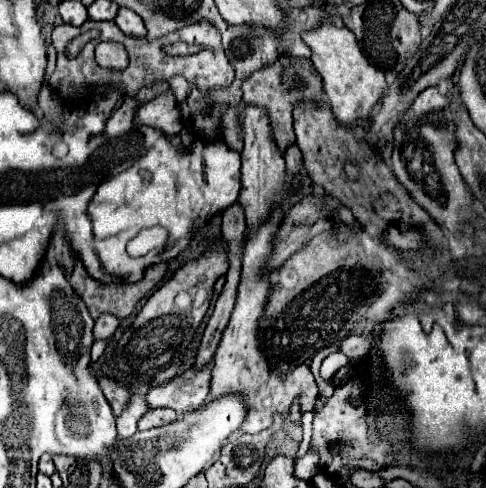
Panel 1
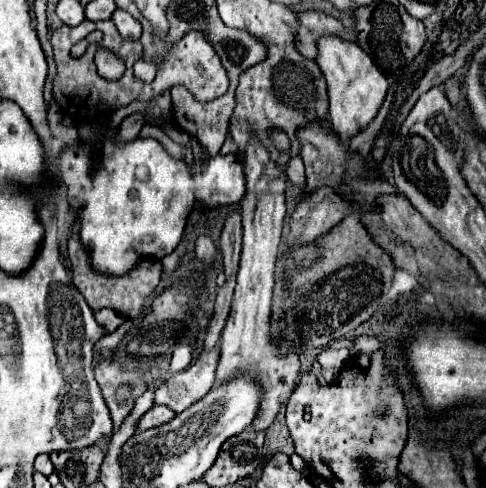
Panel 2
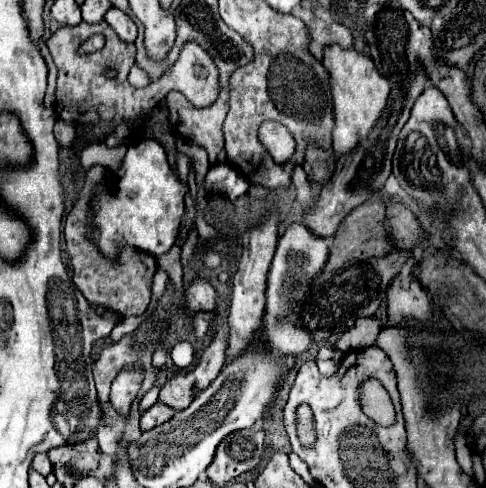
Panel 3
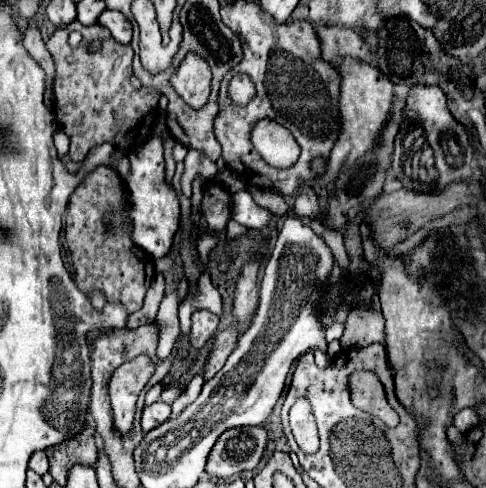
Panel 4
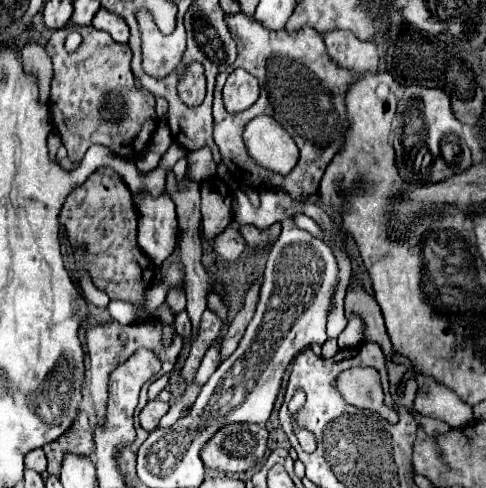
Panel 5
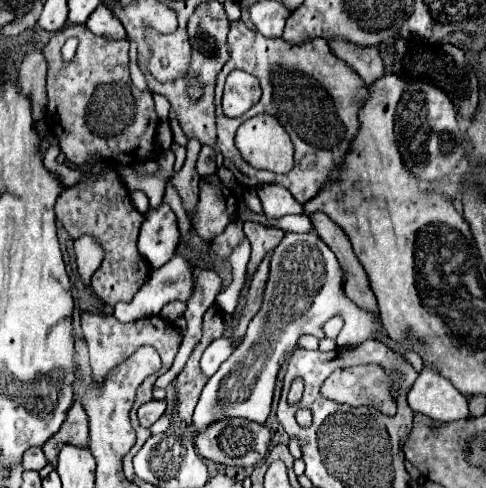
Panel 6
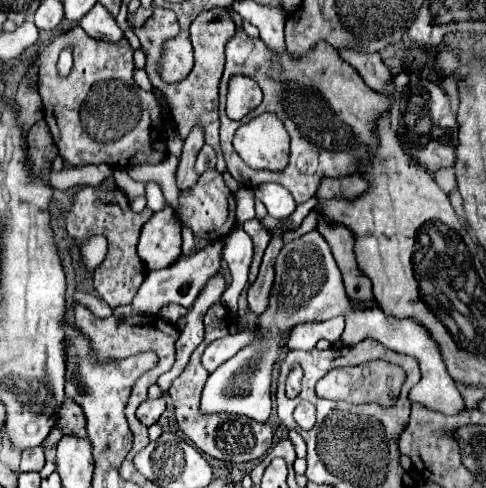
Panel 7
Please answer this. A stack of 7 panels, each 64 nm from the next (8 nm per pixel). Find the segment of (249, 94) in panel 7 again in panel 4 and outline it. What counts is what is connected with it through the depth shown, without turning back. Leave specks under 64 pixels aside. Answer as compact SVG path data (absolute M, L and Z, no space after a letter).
M238 72L228 84L228 96L230 96L232 104L246 106L256 96L256 86L254 86L252 78L244 72Z

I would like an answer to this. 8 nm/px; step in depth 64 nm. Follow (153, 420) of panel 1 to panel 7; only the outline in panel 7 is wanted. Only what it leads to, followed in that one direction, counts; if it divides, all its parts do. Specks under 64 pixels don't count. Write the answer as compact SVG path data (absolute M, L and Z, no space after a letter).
M156 398L156 400L144 400L138 410L136 410L136 418L144 424L144 426L152 426L158 422L158 418L164 412L164 398Z

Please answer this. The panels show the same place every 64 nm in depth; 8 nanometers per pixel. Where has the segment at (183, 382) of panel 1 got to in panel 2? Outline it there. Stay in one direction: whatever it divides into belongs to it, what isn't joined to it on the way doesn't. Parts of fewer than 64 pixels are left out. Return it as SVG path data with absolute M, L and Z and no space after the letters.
M220 342L214 348L204 350L192 366L170 376L156 390L154 404L164 404L172 408L176 414L184 412L214 386L218 360L220 360Z

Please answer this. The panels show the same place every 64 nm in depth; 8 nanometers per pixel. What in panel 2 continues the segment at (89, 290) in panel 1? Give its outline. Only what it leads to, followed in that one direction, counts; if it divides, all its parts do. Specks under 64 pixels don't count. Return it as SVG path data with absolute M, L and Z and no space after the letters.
M76 216L76 220L70 224L68 258L72 262L72 282L84 294L84 298L86 298L86 302L88 302L88 306L92 310L112 308L114 312L118 312L124 318L140 318L142 312L144 312L146 300L154 294L154 290L156 290L156 286L160 282L162 264L160 264L160 260L154 260L154 258L142 258L130 272L126 272L122 276L96 272L92 268L92 264L90 264L90 256L88 256L86 248L80 242L80 216Z

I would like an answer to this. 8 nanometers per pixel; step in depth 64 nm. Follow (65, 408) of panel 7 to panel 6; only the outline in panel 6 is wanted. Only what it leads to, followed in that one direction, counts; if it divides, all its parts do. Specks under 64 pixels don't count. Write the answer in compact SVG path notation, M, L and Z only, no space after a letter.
M78 400L72 402L72 406L66 412L66 418L64 418L64 424L60 426L60 430L52 436L52 440L48 440L42 446L46 458L48 458L48 462L52 466L56 466L58 448L62 448L66 442L78 444L78 446L88 444L88 418L86 418L86 412L84 412L84 408L82 408L82 404Z

